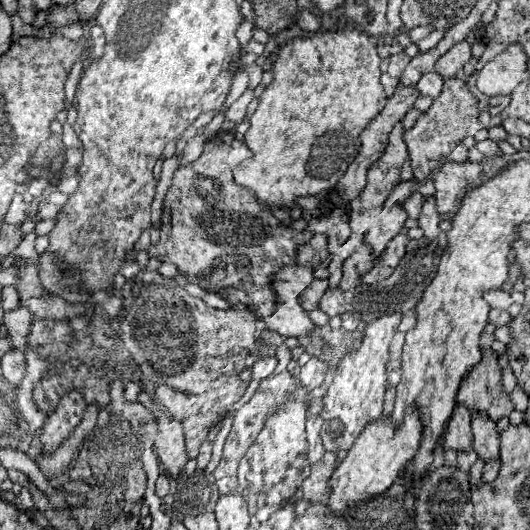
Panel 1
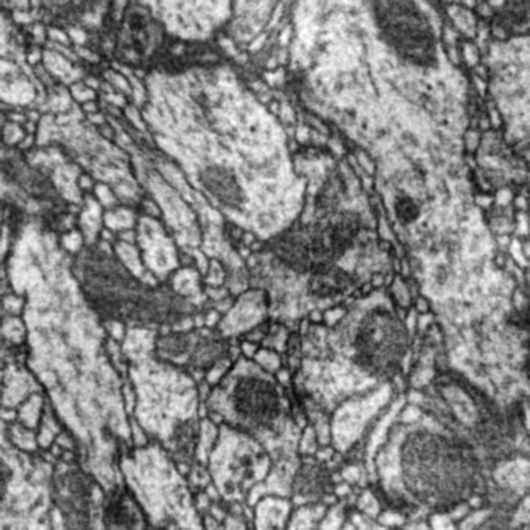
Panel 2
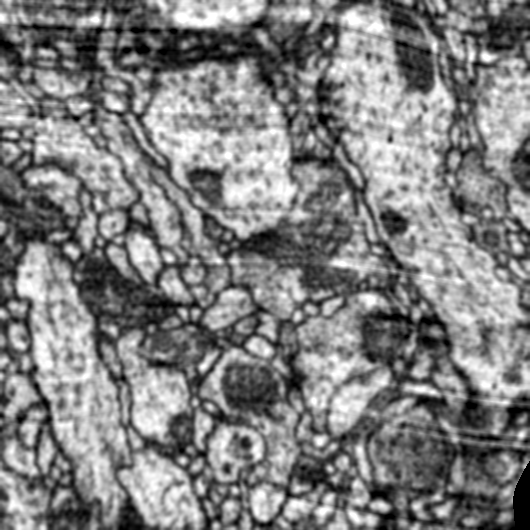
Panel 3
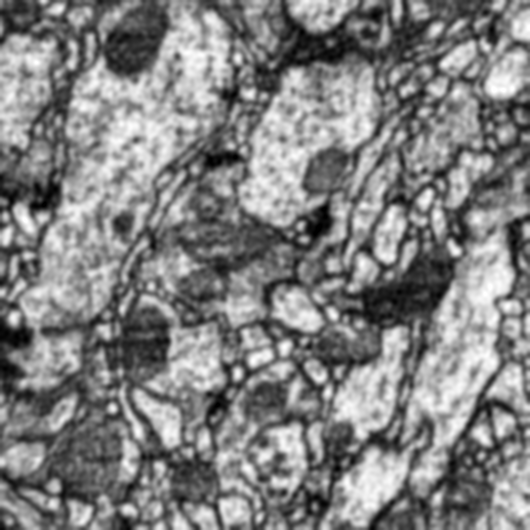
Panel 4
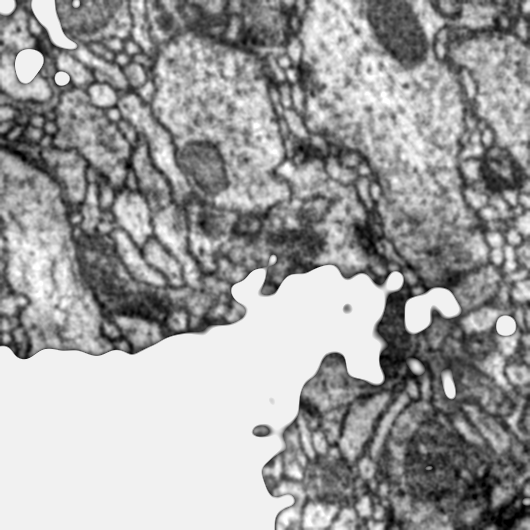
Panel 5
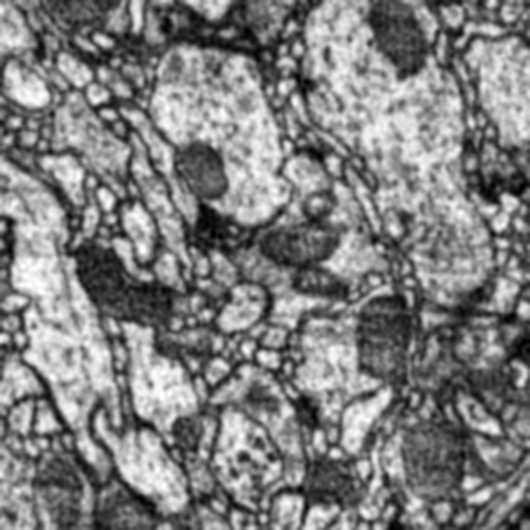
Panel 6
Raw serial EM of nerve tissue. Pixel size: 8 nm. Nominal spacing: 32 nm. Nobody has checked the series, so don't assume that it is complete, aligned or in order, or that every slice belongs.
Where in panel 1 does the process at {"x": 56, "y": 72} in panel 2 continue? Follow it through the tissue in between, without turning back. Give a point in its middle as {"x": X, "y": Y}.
{"x": 460, "y": 53}

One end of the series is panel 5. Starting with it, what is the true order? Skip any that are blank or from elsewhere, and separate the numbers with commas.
5, 1, 6, 4, 2, 3

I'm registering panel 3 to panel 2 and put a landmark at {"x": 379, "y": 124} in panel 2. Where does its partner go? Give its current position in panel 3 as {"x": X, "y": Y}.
{"x": 378, "y": 146}

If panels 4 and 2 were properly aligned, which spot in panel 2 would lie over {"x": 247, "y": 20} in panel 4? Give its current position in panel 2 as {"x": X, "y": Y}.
{"x": 272, "y": 2}

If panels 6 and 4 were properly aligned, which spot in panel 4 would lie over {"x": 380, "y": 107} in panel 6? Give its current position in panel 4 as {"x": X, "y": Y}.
{"x": 153, "y": 111}

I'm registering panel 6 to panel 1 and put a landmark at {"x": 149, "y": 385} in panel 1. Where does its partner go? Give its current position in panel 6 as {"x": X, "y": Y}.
{"x": 398, "y": 388}

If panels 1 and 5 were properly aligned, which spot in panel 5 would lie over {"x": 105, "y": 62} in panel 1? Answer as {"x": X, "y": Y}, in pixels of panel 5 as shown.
{"x": 434, "y": 68}

